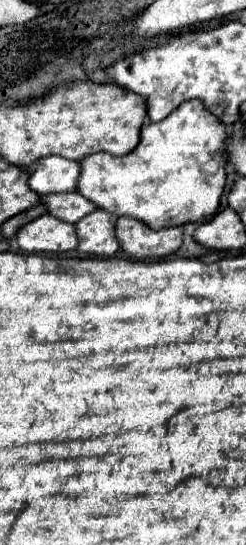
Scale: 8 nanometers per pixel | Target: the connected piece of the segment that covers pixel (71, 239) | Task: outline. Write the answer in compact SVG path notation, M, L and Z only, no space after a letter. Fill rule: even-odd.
M43 215L17 233L19 247L27 253L67 253L77 249L77 229L65 221Z

